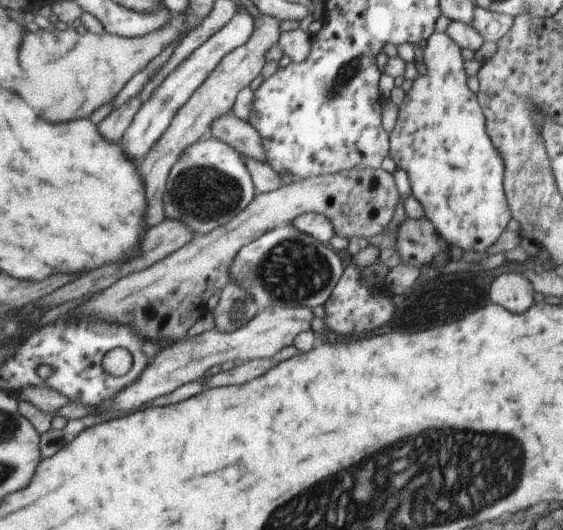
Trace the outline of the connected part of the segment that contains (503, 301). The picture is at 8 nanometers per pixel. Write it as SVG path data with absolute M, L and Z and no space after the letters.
M515 272L499 274L490 284L489 302L519 314L533 304L533 288L529 280Z

